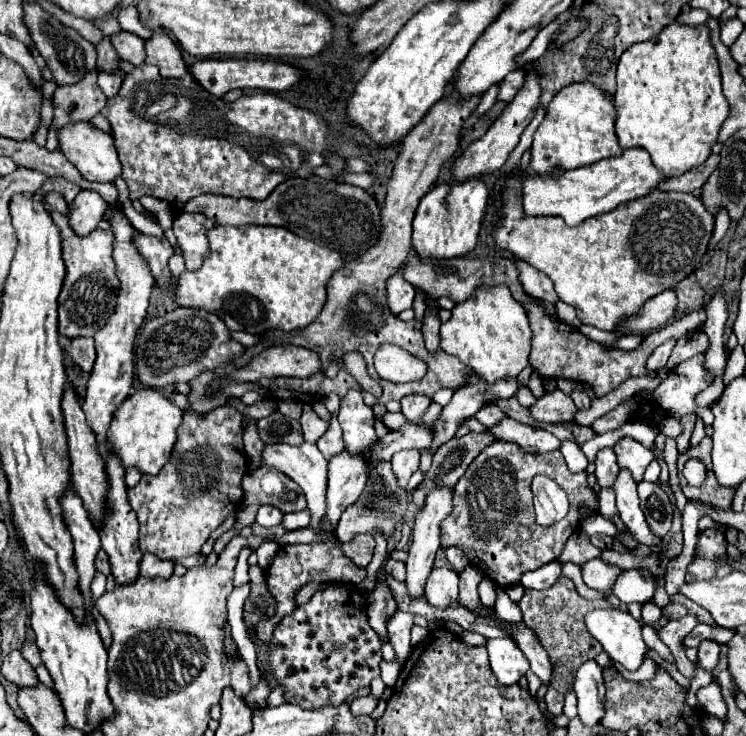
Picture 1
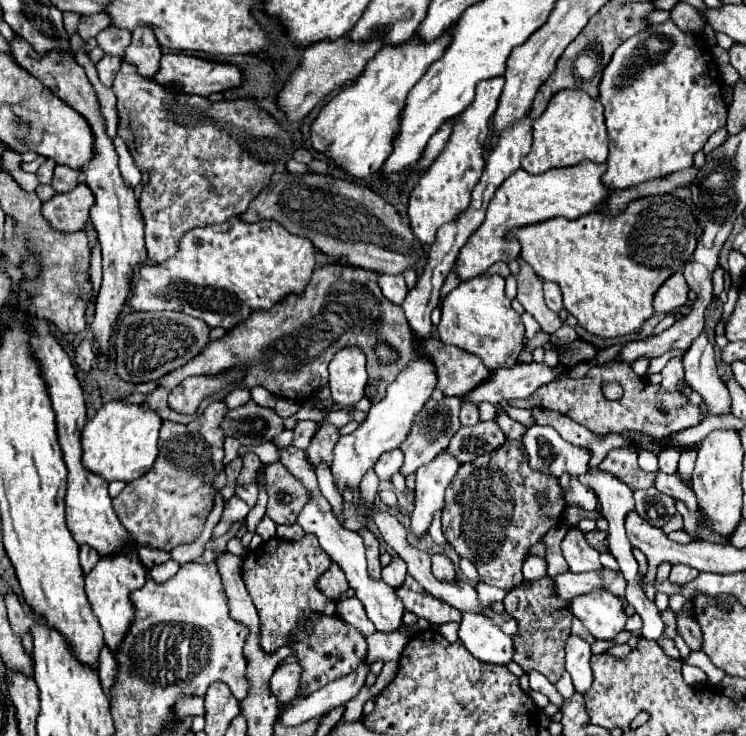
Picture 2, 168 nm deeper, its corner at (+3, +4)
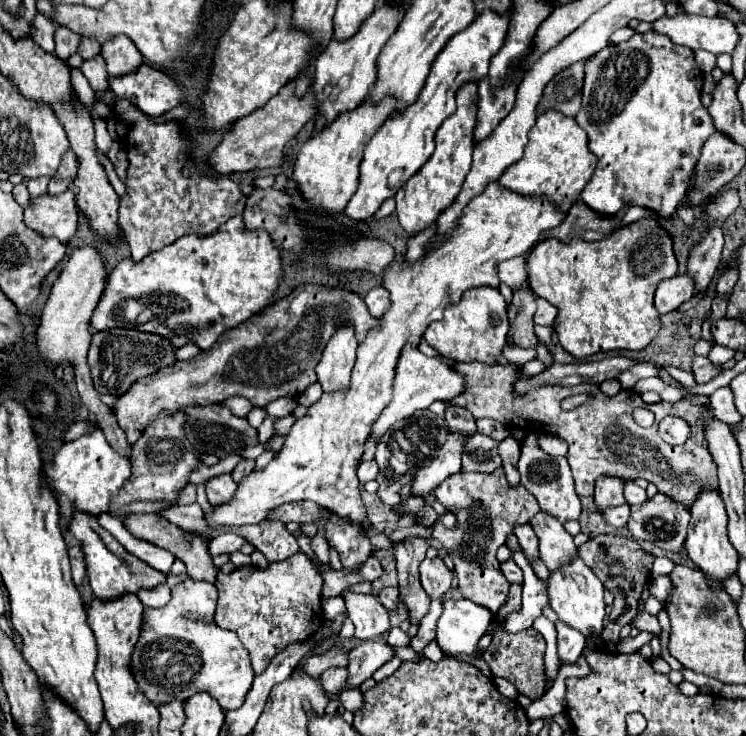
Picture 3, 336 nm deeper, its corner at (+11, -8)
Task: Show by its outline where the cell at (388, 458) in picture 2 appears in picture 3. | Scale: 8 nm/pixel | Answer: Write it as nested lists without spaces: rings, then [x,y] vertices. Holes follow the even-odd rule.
[[[370,460],[370,462],[360,462],[360,466],[358,466],[358,480],[360,480],[362,484],[368,482],[368,480],[374,480],[376,474],[378,474],[378,464],[376,464],[374,460]]]

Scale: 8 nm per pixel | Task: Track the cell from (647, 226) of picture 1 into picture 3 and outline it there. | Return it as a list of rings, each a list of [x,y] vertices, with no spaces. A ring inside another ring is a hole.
[[[642,218],[598,242],[584,242],[580,238],[574,238],[568,244],[562,244],[554,238],[542,240],[528,254],[526,270],[534,294],[558,308],[554,330],[558,334],[560,346],[574,358],[586,358],[608,350],[636,352],[652,344],[660,330],[660,314],[654,308],[654,290],[662,280],[676,276],[678,262],[672,252],[672,240],[660,226],[660,220]]]

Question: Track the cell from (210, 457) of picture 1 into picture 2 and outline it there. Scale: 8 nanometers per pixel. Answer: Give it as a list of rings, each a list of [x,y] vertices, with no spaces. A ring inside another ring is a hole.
[[[212,402],[204,410],[204,414],[198,416],[190,424],[164,420],[160,428],[160,440],[158,440],[160,452],[154,466],[144,476],[128,482],[128,486],[114,498],[114,510],[118,514],[118,520],[132,534],[138,546],[170,552],[172,548],[180,544],[190,544],[200,536],[200,532],[204,530],[206,518],[214,508],[216,488],[212,486],[212,482],[224,470],[224,462],[222,462],[224,460],[224,432],[220,432],[220,424],[224,422],[226,414],[228,414],[228,406],[224,402]]]

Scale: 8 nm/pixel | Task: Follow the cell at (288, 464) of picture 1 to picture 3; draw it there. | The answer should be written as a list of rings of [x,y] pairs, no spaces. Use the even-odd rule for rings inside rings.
[[[352,594],[344,596],[348,618],[354,624],[354,638],[356,640],[370,640],[378,638],[386,630],[390,630],[388,610],[374,598],[372,594]]]

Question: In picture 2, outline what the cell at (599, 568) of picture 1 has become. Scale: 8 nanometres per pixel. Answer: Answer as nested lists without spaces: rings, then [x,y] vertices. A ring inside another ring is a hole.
[[[572,528],[562,540],[562,554],[572,572],[590,572],[602,570],[604,566],[598,560],[598,552],[586,544],[584,534],[578,528]]]

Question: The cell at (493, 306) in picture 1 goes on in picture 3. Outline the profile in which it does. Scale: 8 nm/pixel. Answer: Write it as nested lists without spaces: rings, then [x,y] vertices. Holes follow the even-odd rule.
[[[482,286],[466,290],[458,304],[448,304],[444,318],[432,322],[424,332],[424,340],[446,360],[454,362],[484,362],[494,364],[496,356],[502,354],[506,346],[508,318],[506,302],[498,288]]]

